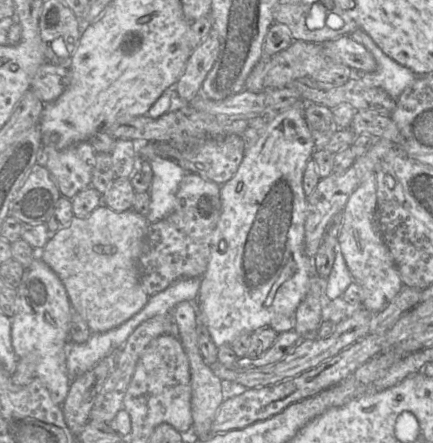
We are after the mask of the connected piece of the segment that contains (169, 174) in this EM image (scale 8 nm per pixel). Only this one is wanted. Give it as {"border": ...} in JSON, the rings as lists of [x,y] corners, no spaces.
{"border":[[[157,156],[150,160],[153,178],[150,189],[149,223],[169,216],[176,206],[179,184],[187,173],[176,161]]]}

